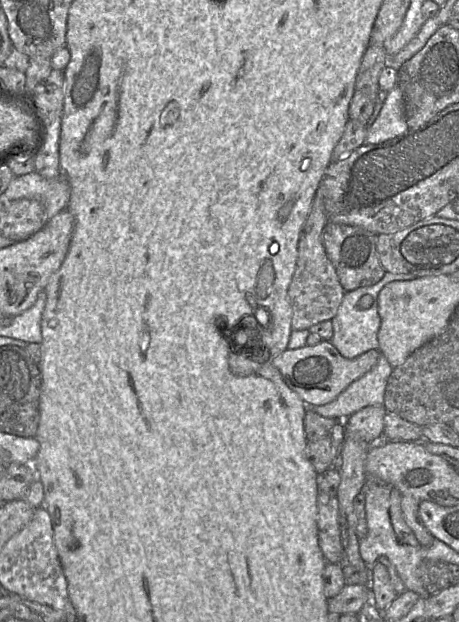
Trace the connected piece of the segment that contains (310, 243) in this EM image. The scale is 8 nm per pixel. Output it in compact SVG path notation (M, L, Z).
M317 190L299 239L297 266L288 289L293 311L293 330L305 330L318 323L332 321L345 294L336 269L328 258L323 245L322 234L326 224L327 217L324 200L319 190Z

